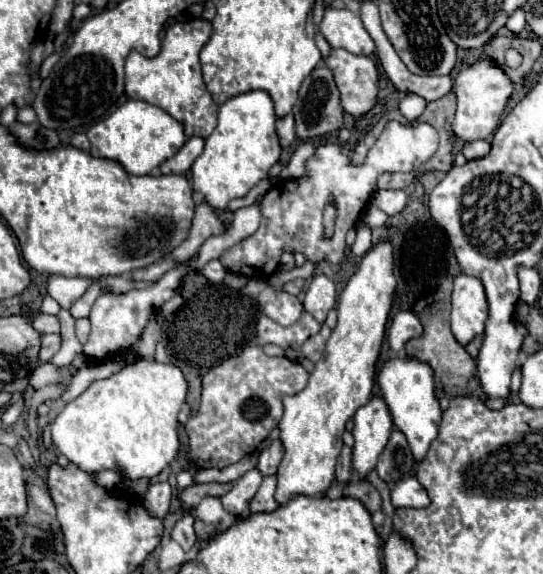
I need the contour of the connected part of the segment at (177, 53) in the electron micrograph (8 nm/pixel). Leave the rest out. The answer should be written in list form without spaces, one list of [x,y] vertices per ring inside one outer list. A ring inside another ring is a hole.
[[[203,19],[175,23],[167,27],[157,57],[145,57],[137,51],[131,51],[125,63],[127,97],[161,107],[163,111],[171,113],[177,121],[185,125],[185,133],[189,137],[201,137],[201,139],[207,139],[213,133],[211,115],[213,115],[213,129],[215,129],[217,109],[219,109],[203,83],[201,63],[199,63],[199,51],[209,41],[209,37],[211,37],[211,23]]]

